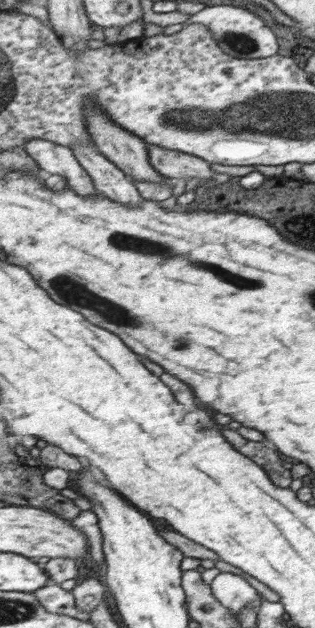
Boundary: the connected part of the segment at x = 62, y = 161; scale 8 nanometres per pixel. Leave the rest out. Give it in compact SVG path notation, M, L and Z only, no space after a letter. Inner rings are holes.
M41 138L27 140L23 146L41 170L65 179L67 187L81 197L95 197L99 194L95 183L81 167L71 148Z

